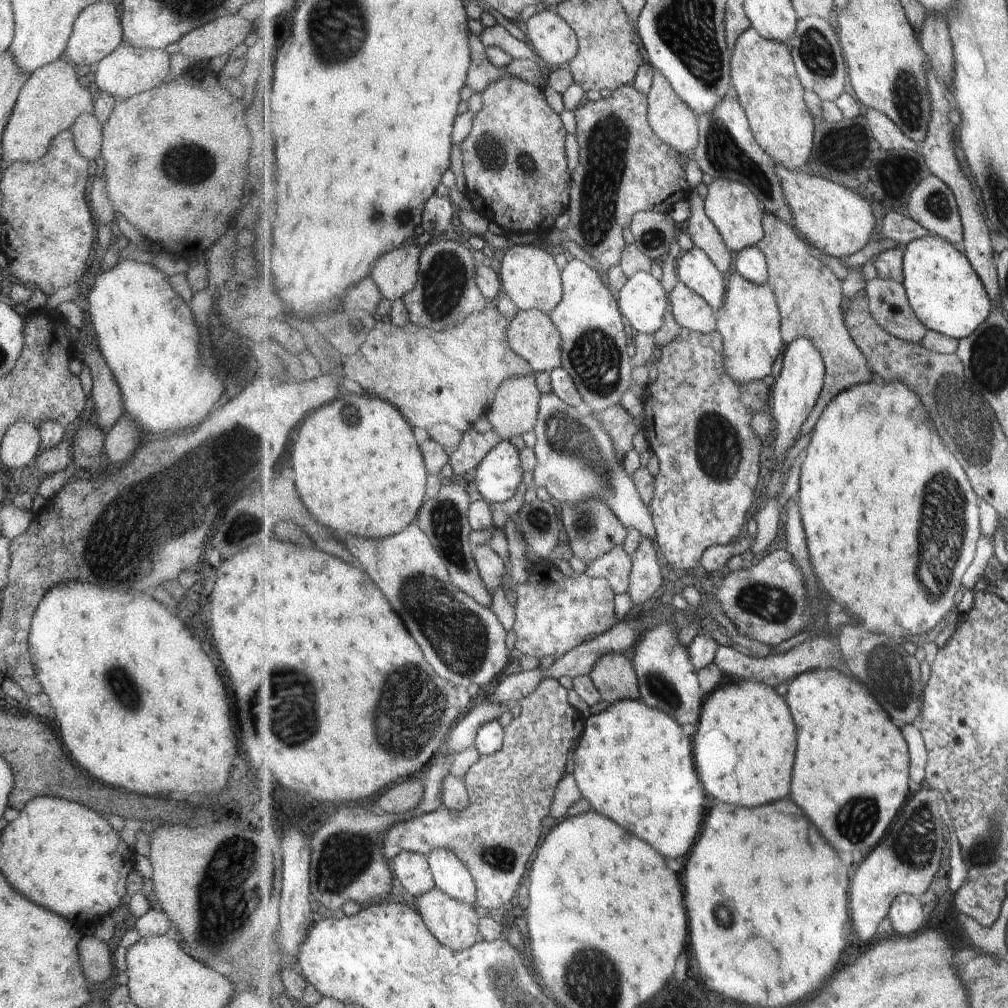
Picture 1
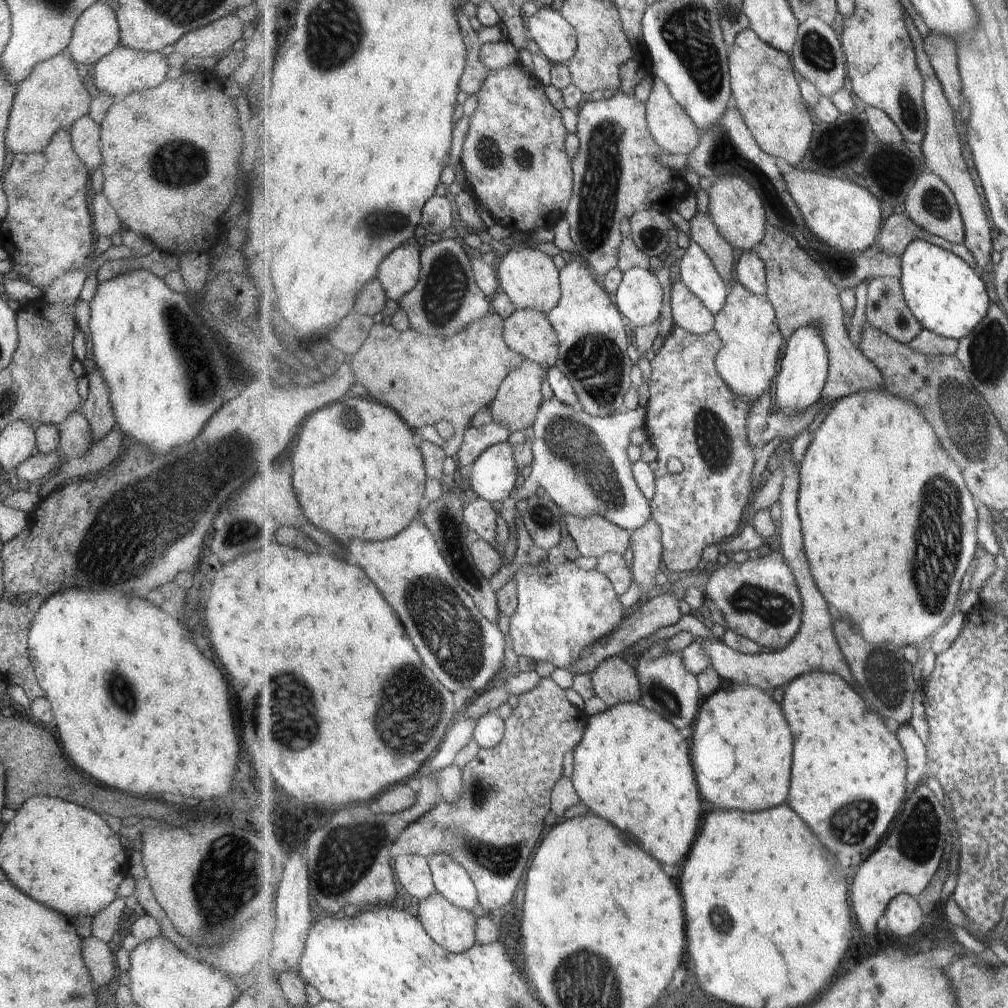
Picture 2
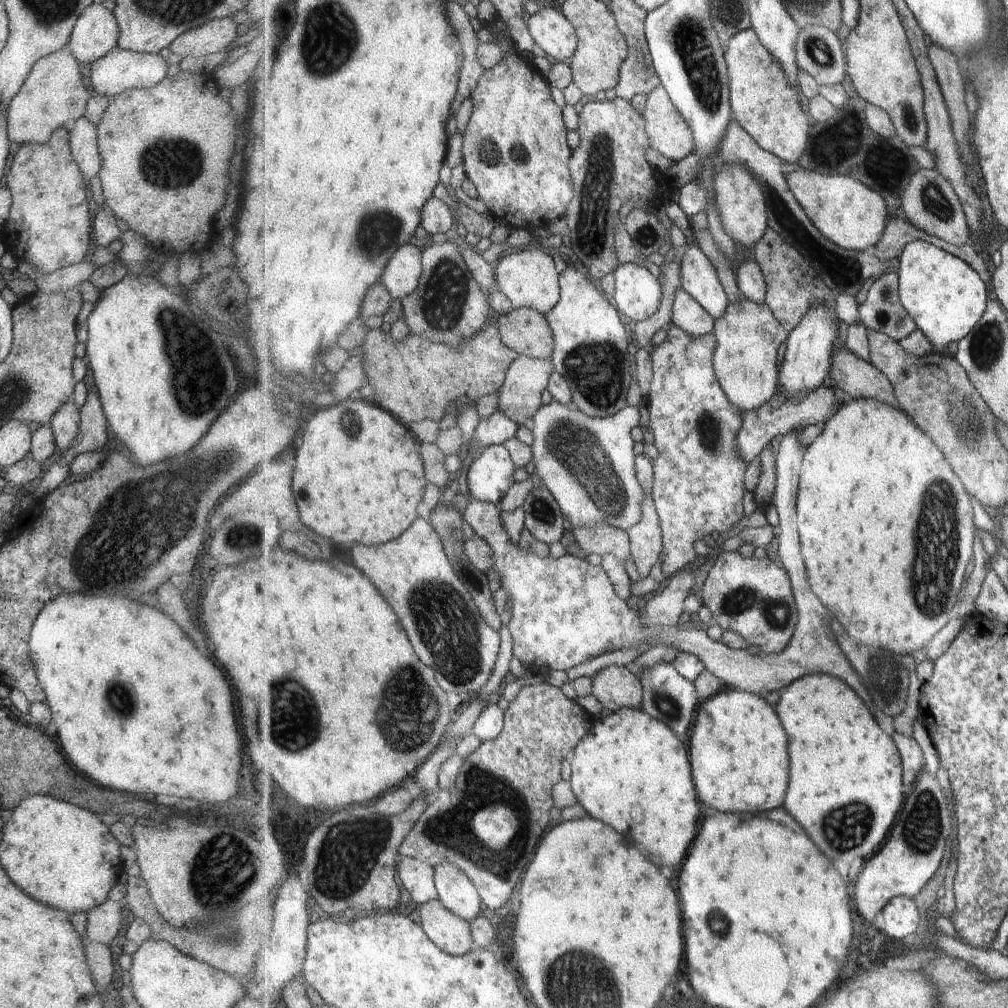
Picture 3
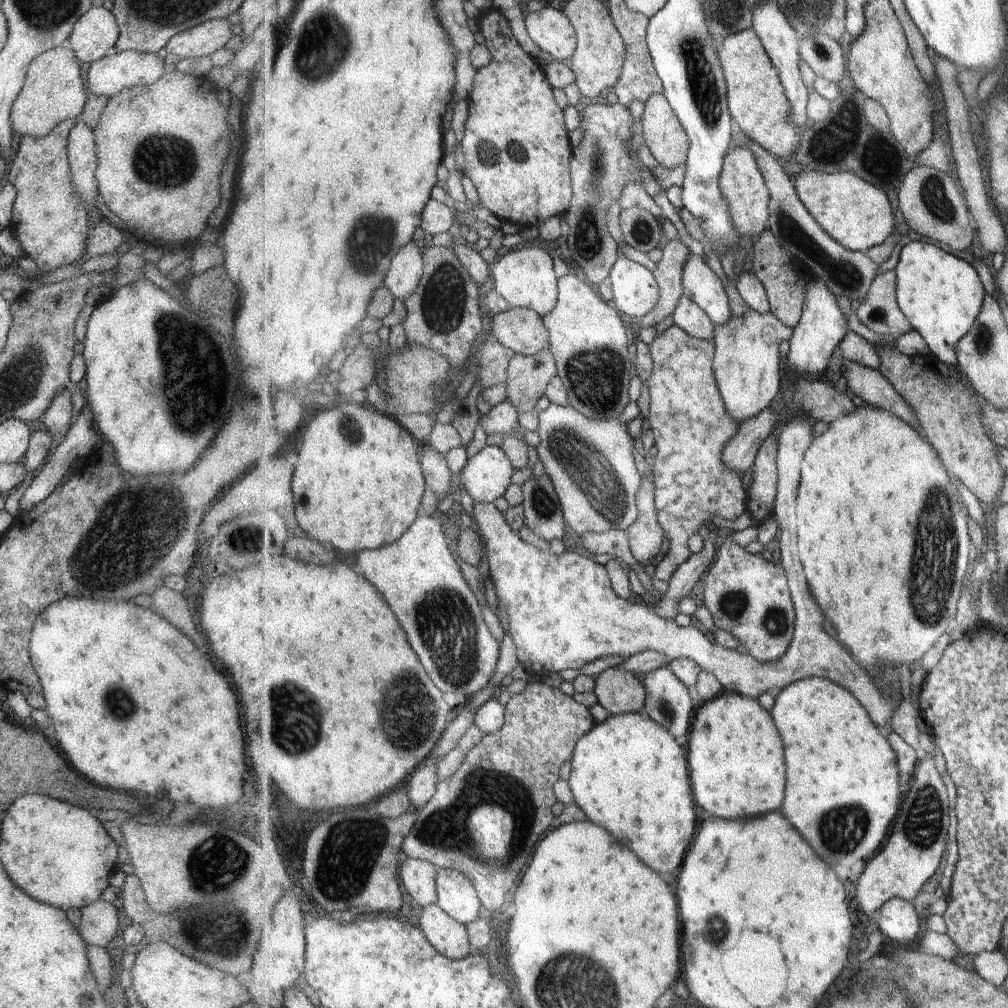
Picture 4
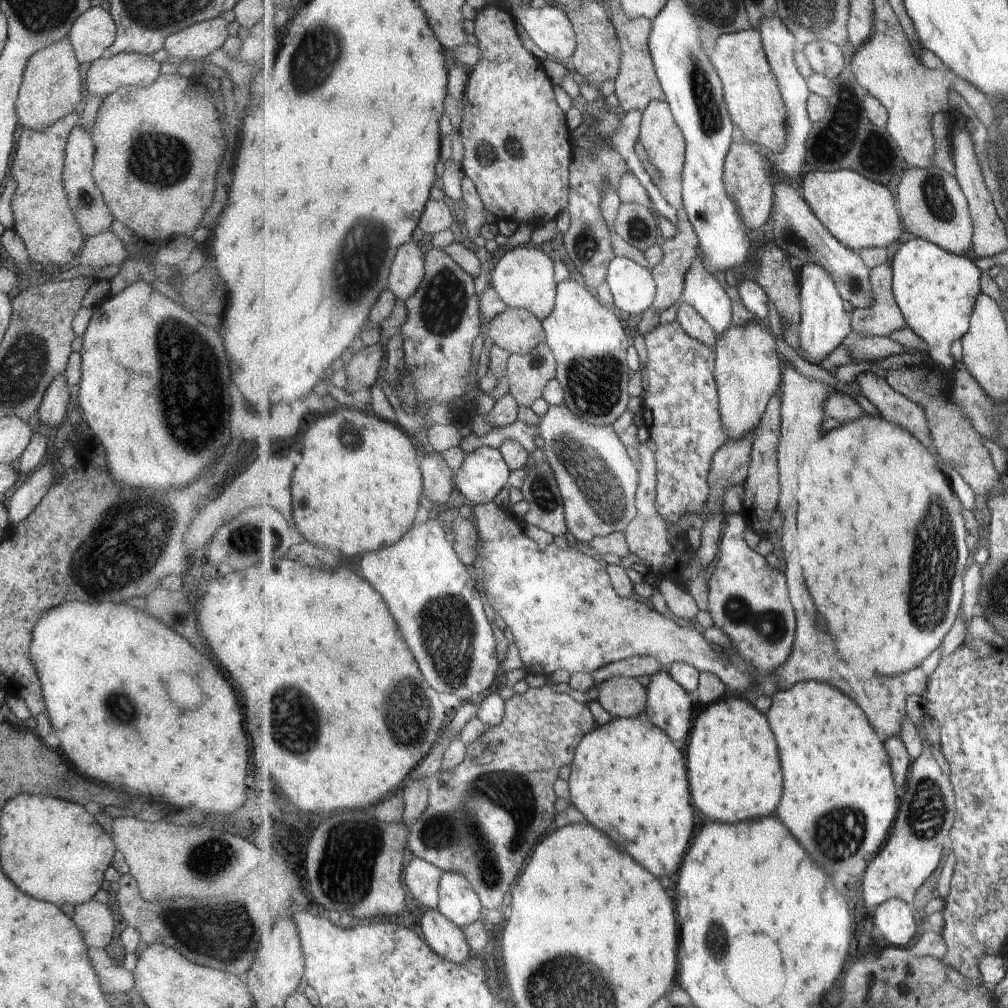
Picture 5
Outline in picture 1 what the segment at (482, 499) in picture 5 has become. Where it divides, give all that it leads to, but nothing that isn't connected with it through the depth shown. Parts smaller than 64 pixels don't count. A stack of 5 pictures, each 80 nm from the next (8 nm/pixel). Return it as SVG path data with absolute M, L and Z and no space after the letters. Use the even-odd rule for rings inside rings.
M502 440L486 454L476 468L474 478L477 489L485 499L507 502L517 494L525 471L520 452L511 442Z

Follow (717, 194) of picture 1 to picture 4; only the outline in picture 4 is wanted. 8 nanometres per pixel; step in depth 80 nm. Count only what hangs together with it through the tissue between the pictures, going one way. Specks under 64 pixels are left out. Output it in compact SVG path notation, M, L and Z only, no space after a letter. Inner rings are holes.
M735 148L729 151L724 160L724 169L719 179L719 186L727 204L730 216L740 236L760 235L768 228L770 220L770 190L759 170L754 154L749 149Z

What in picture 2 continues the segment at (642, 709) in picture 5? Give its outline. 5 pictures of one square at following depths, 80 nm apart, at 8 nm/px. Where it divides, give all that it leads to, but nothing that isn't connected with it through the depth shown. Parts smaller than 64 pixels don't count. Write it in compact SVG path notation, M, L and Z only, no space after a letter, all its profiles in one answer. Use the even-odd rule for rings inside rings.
M623 657L604 660L590 673L596 696L608 707L621 703L639 703L642 700L642 682Z

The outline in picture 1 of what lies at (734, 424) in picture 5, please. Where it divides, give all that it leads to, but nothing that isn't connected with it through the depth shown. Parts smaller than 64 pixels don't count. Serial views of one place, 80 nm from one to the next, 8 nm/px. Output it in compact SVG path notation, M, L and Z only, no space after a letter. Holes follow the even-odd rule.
M739 271L728 279L724 305L717 311L717 328L724 338L727 372L741 384L763 380L771 374L777 356L786 346L782 335L782 312L776 292L769 286L747 280Z

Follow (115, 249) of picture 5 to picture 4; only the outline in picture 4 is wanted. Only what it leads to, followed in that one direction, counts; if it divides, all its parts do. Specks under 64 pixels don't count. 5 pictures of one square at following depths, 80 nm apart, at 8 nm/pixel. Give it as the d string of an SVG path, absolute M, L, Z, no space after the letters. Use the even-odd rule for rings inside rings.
M103 217L89 229L89 237L83 252L83 258L93 258L99 254L114 254L119 243L122 242L123 233L117 230Z

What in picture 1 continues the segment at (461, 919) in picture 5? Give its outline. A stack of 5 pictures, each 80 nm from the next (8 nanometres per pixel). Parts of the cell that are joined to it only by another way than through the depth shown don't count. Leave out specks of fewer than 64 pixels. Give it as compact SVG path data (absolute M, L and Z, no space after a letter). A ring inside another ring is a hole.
M436 848L427 856L436 886L449 896L477 906L478 889L474 876L466 864L451 849Z

